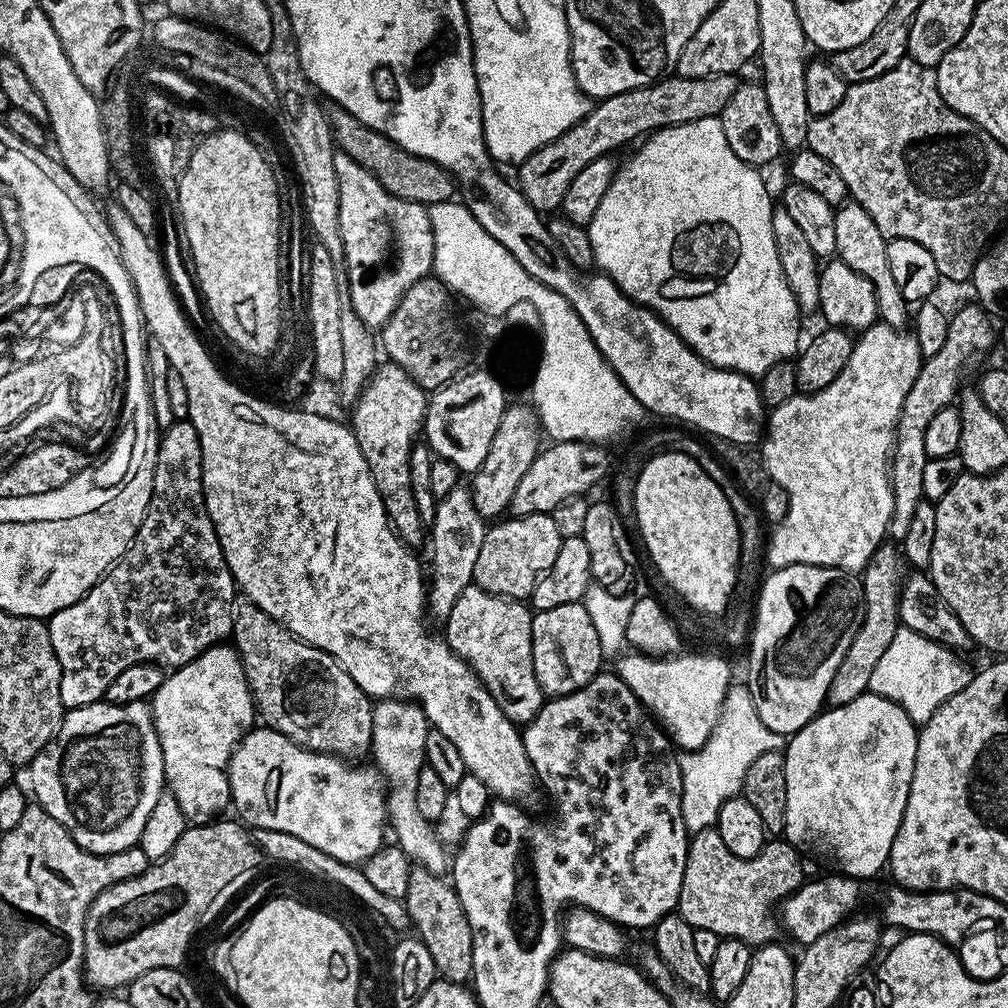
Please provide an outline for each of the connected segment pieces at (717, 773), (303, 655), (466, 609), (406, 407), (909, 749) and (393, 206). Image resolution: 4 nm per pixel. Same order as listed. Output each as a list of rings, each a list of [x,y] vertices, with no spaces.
[[[733,683],[724,699],[724,709],[720,712],[720,721],[714,726],[708,741],[701,748],[697,748],[696,751],[684,752],[679,757],[680,773],[684,783],[684,789],[682,790],[682,818],[685,826],[688,827],[689,833],[695,834],[713,827],[724,803],[732,800],[735,796],[741,795],[744,779],[746,778],[746,770],[750,770],[750,762],[754,762],[754,758],[758,758],[758,754],[763,752],[774,752],[783,749],[785,744],[785,737],[772,732],[770,726],[766,726],[762,722],[762,718],[758,718],[758,710],[754,706],[752,691],[748,689],[747,683]]]
[[[246,598],[237,603],[232,617],[232,636],[236,653],[244,664],[256,711],[262,720],[264,716],[263,723],[267,727],[311,752],[324,752],[327,756],[338,756],[349,762],[359,761],[369,755],[372,747],[373,701],[333,656],[310,646],[305,640],[299,640],[277,620],[270,618],[266,610]]]
[[[475,582],[468,585],[466,590],[462,590],[462,594],[458,598],[458,602],[454,602],[454,610],[450,610],[448,619],[443,625],[442,635],[448,644],[452,647],[452,652],[456,656],[462,657],[470,667],[472,671],[475,672],[476,677],[478,677],[482,683],[486,686],[486,690],[494,698],[494,702],[498,702],[498,706],[508,717],[512,719],[513,724],[517,726],[527,726],[531,720],[538,713],[540,713],[540,708],[544,705],[545,694],[538,686],[538,678],[534,674],[534,658],[532,657],[532,617],[534,615],[533,609],[529,607],[527,603],[521,602],[519,600],[509,600],[506,596],[495,596],[490,594],[486,590],[482,590]]]
[[[384,362],[368,379],[368,385],[350,408],[350,412],[352,412],[350,427],[362,450],[362,458],[366,458],[370,478],[374,478],[374,486],[378,486],[378,498],[382,498],[386,518],[392,523],[392,530],[399,536],[400,541],[413,550],[419,549],[418,546],[423,540],[425,543],[426,525],[422,522],[422,514],[418,514],[418,502],[414,502],[414,482],[410,482],[410,454],[413,446],[422,436],[428,398],[429,393],[422,386],[418,386],[418,382],[414,382],[414,378],[410,378],[410,374],[406,374],[406,370],[402,370],[402,366]]]
[[[865,694],[854,698],[849,704],[838,704],[821,711],[802,730],[798,730],[795,736],[787,741],[783,749],[784,761],[786,762],[786,826],[782,833],[783,839],[787,840],[801,853],[809,852],[820,860],[829,860],[837,873],[853,878],[865,878],[864,876],[876,876],[880,871],[885,871],[888,855],[894,846],[894,838],[898,834],[898,826],[902,822],[902,814],[906,810],[906,798],[910,794],[910,782],[914,778],[914,762],[918,754],[917,725],[911,718],[894,702],[890,702],[881,696]]]
[[[337,151],[334,170],[338,174],[340,191],[338,222],[344,247],[342,268],[346,273],[346,300],[367,328],[380,330],[394,314],[406,290],[410,290],[410,286],[414,286],[432,272],[434,234],[428,208],[418,202],[406,202],[406,198],[394,198],[394,194],[387,192],[382,182],[378,182],[378,178],[374,178],[370,170],[358,166],[358,162],[354,162],[354,158],[350,158],[345,152]]]

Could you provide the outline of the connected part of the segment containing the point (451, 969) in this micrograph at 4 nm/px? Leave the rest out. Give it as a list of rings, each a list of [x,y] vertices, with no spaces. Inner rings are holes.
[[[413,867],[408,893],[403,901],[411,927],[414,932],[416,928],[415,935],[424,943],[426,950],[430,950],[437,973],[455,984],[471,981],[474,938],[466,910],[462,910],[462,902],[451,883],[444,876],[435,876],[430,870]]]

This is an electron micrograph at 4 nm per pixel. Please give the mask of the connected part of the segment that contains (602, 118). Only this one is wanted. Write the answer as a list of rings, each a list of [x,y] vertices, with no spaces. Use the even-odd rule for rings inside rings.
[[[672,74],[657,80],[655,84],[607,96],[605,100],[589,107],[588,115],[583,116],[574,126],[570,126],[570,130],[566,130],[546,146],[534,150],[534,154],[519,161],[520,193],[536,212],[555,213],[563,205],[566,190],[570,190],[570,182],[574,182],[574,177],[585,166],[590,166],[594,158],[615,153],[615,148],[620,148],[631,140],[639,141],[660,128],[719,116],[726,102],[734,98],[738,87],[736,79],[732,74],[706,78],[682,78]]]

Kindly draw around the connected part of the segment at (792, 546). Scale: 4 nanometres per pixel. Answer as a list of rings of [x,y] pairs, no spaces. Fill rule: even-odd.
[[[877,322],[864,329],[855,337],[855,341],[856,345],[850,354],[850,362],[846,362],[842,374],[838,374],[838,378],[834,378],[834,382],[830,382],[830,386],[826,386],[826,390],[794,395],[786,402],[782,402],[782,406],[773,408],[767,413],[766,427],[762,433],[762,443],[759,445],[758,451],[764,458],[764,465],[771,482],[782,486],[782,489],[786,490],[786,494],[789,495],[789,512],[783,521],[771,529],[770,539],[766,544],[766,564],[769,569],[775,570],[795,564],[813,564],[823,568],[840,568],[843,572],[860,574],[863,573],[870,558],[876,553],[876,549],[885,543],[888,536],[888,523],[894,510],[890,461],[892,449],[896,443],[896,427],[898,418],[902,414],[902,404],[906,402],[906,396],[910,394],[914,380],[918,378],[918,370],[922,363],[920,341],[911,331],[892,328],[883,322]]]

